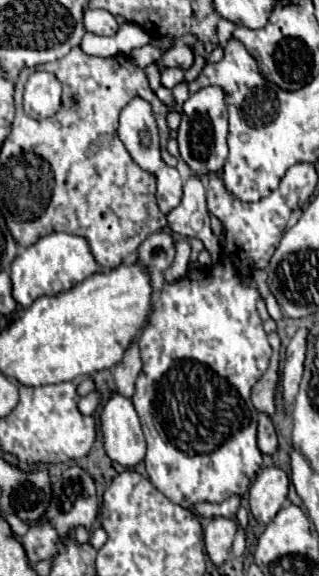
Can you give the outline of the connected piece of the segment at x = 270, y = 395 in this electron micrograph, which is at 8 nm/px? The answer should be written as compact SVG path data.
M269 333L269 343L273 347L271 363L269 363L267 373L253 385L251 399L253 399L253 405L257 411L265 411L265 413L273 415L273 411L275 411L275 387L279 381L279 373L277 373L279 371L279 347L281 347L279 335Z

